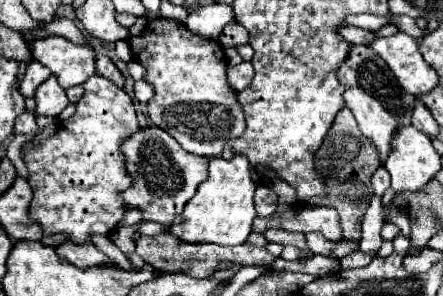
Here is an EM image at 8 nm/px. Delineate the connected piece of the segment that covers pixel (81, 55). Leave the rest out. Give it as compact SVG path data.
M47 36L33 40L33 58L47 66L63 88L79 84L95 74L95 52L89 46L75 46L63 36Z

